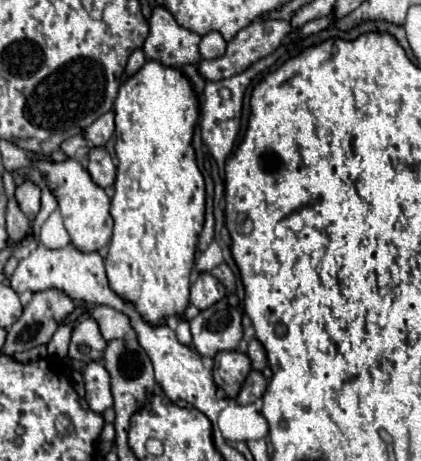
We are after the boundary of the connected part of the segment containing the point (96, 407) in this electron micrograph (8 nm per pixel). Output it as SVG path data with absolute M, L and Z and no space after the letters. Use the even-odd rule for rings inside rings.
M88 363L82 371L84 387L86 387L86 403L94 413L104 413L112 407L112 391L110 391L110 375L102 363Z

